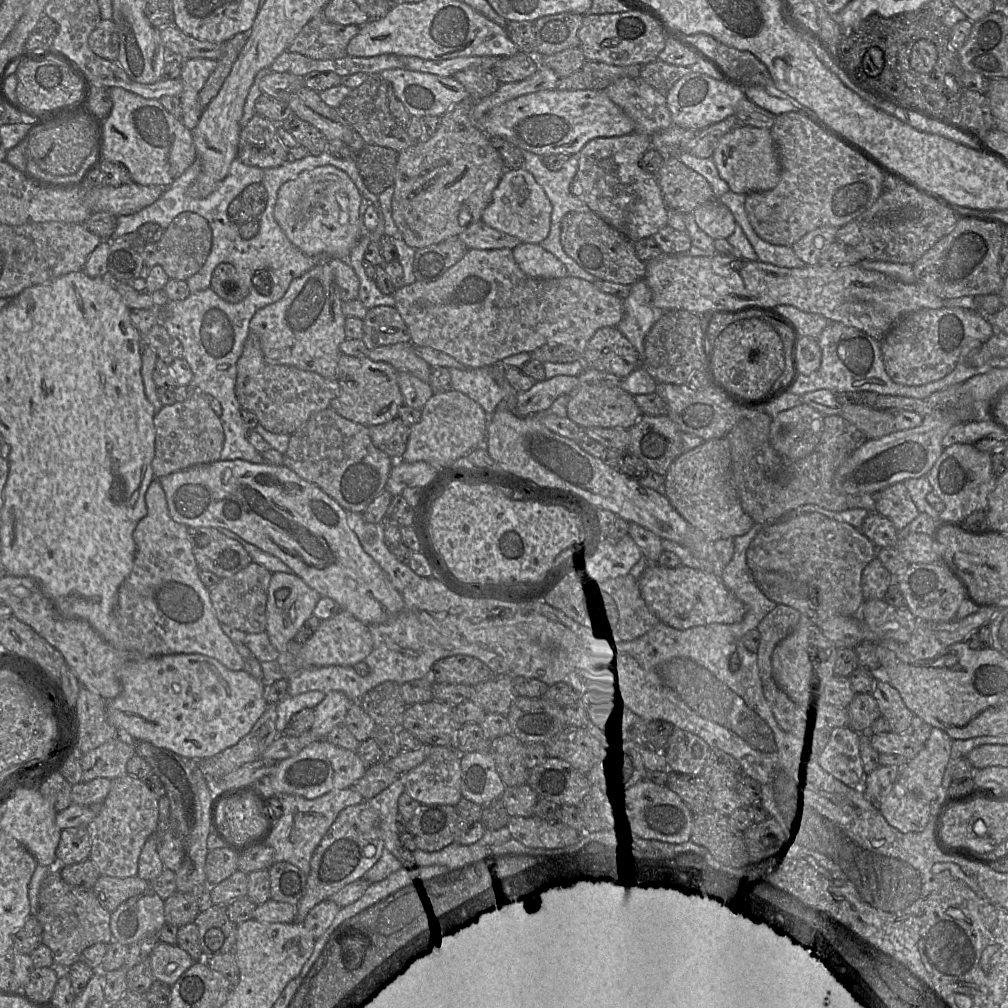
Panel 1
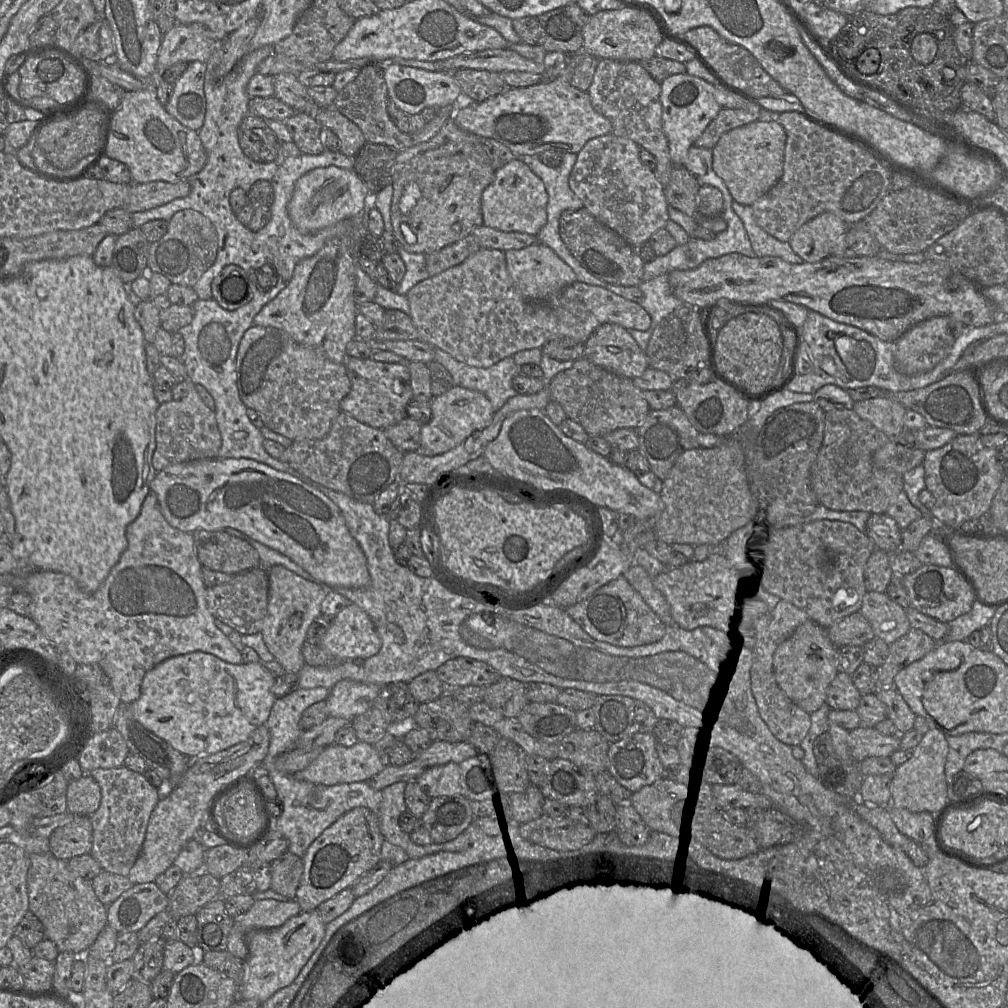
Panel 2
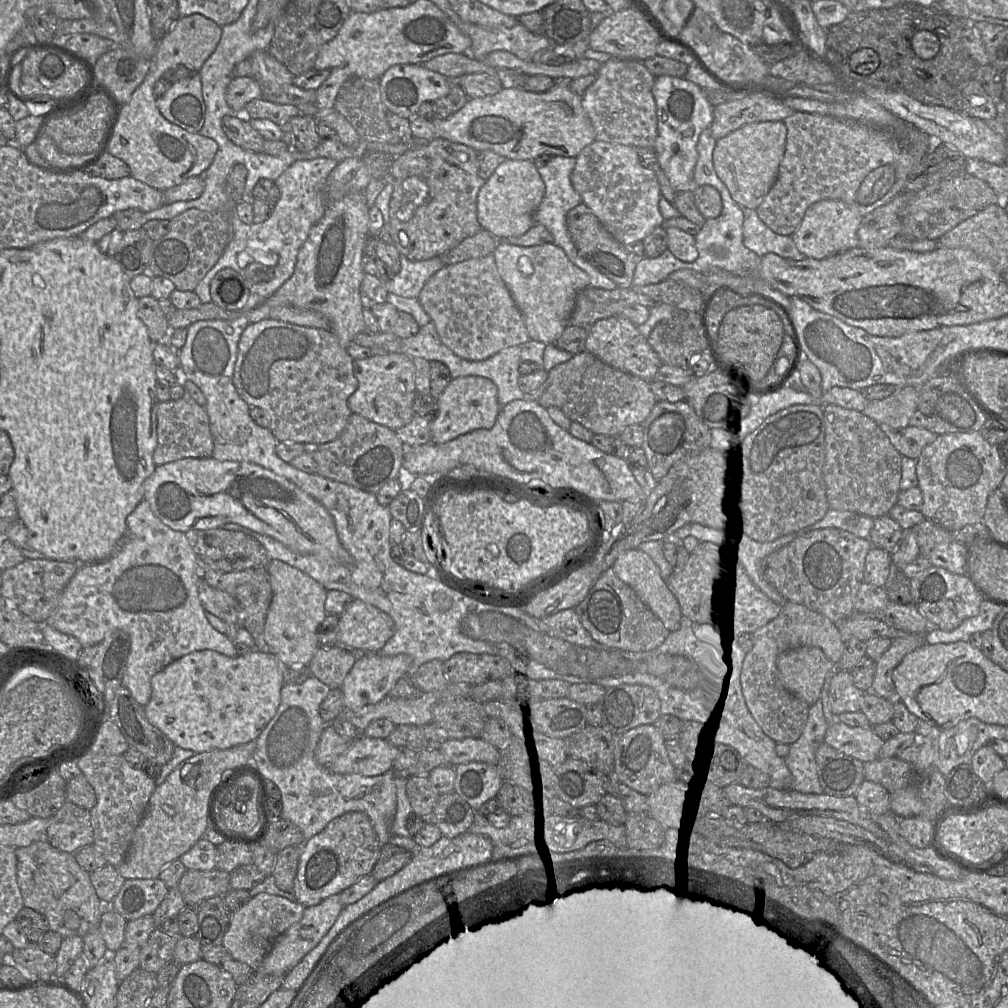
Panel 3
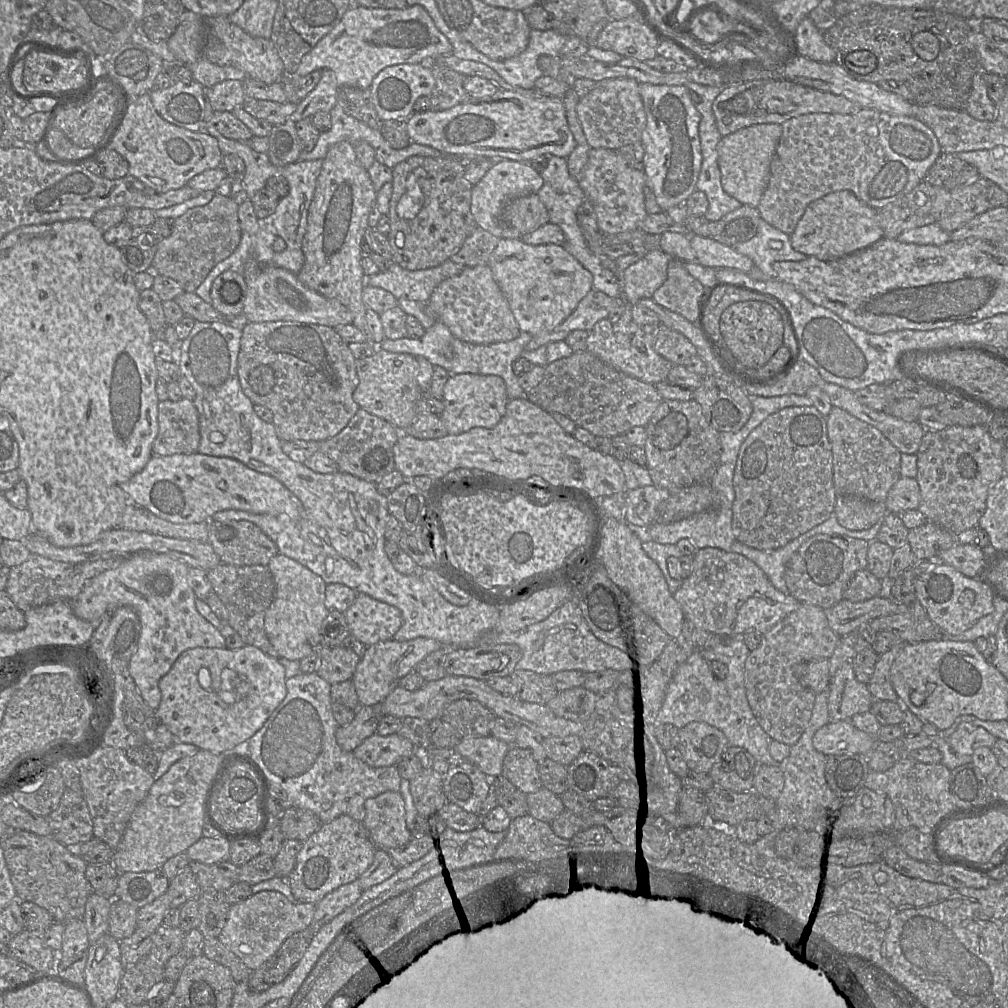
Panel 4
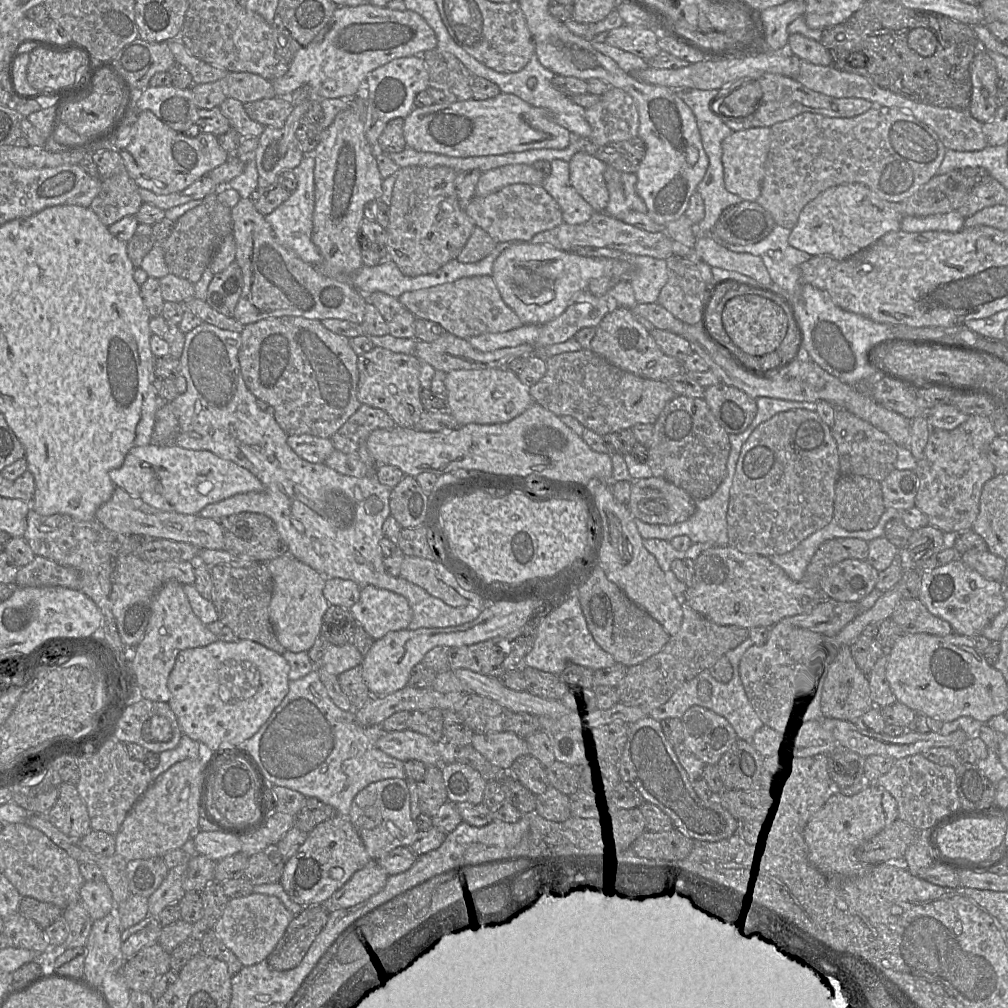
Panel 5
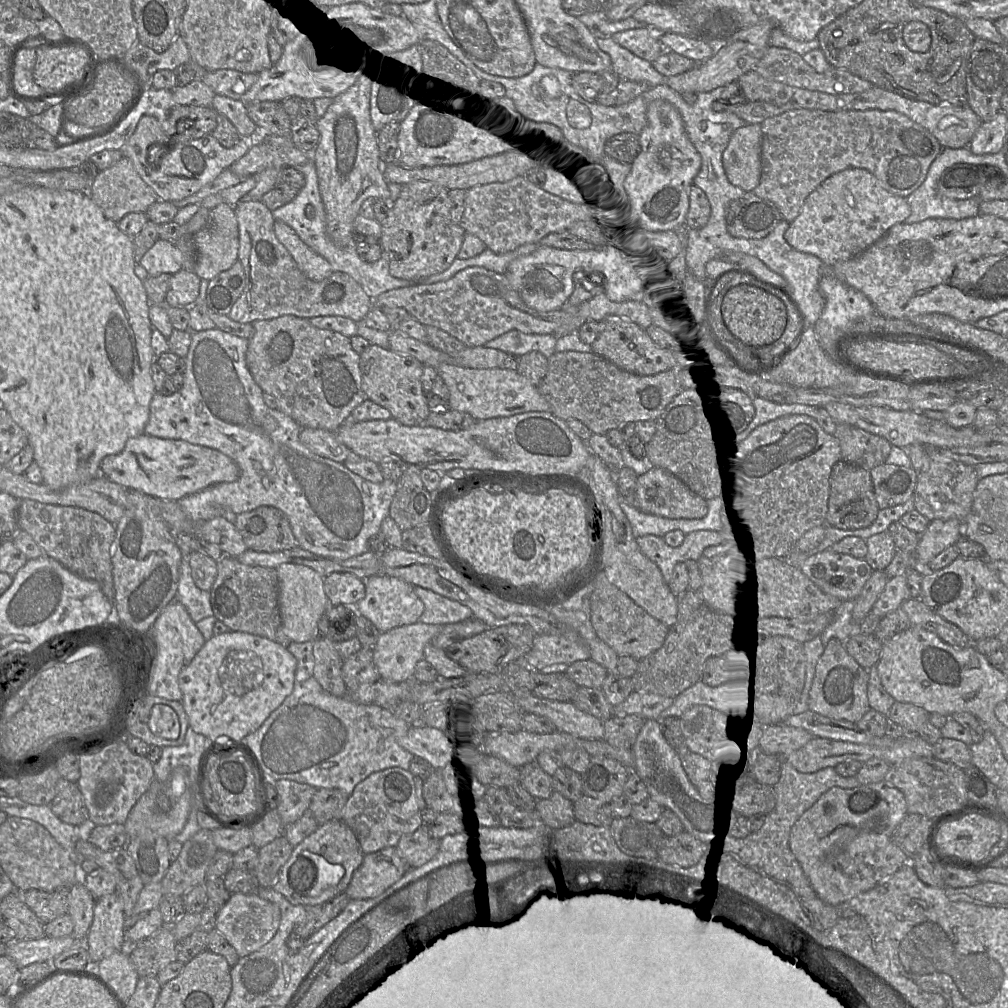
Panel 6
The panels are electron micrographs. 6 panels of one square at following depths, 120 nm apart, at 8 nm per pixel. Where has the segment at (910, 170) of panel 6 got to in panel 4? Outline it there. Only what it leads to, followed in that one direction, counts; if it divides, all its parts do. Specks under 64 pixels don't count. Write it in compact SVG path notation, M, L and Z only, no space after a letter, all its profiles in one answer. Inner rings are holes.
M858 109L852 114L804 114L781 126L782 135L770 164L769 181L757 209L765 222L789 236L811 202L831 192L848 190L871 208L880 209L920 184L942 154L934 132L920 120L876 109Z

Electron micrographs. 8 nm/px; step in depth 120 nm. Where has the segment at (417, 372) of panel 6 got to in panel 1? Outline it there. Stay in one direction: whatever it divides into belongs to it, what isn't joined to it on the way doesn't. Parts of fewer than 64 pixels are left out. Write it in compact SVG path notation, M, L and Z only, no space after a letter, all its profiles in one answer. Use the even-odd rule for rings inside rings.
M341 354L337 380L340 393L331 401L330 408L342 417L366 427L384 424L398 417L404 399L398 384L398 371L391 364L373 361L368 356Z

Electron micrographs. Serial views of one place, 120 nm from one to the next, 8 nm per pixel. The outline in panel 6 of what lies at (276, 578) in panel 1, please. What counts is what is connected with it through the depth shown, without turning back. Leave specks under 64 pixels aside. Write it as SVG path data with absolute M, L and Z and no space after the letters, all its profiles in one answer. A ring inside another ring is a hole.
M283 563L276 568L278 574L278 603L283 631L291 642L303 643L317 639L317 625L326 612L329 600L324 591L324 578L310 567Z

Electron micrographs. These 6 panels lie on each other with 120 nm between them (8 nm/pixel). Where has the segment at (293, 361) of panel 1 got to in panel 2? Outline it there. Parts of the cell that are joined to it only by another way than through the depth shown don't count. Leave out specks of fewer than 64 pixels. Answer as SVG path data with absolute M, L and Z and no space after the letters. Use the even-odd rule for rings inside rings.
M368 208L365 212L349 218L353 219L352 226L343 236L327 241L315 255L300 260L287 286L263 306L254 317L253 325L282 330L297 343L320 349L335 363L344 363L348 357L346 346L356 337L355 318L358 306L354 300L355 266L360 257L363 239L367 234L367 214Z

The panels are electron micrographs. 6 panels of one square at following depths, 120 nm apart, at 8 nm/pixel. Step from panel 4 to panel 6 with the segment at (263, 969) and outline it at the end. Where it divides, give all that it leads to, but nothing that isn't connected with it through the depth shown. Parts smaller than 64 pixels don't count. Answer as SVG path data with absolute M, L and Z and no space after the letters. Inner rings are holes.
M345 892L317 905L306 906L305 919L295 926L287 945L292 951L298 951L304 942L323 925L337 916L351 899Z

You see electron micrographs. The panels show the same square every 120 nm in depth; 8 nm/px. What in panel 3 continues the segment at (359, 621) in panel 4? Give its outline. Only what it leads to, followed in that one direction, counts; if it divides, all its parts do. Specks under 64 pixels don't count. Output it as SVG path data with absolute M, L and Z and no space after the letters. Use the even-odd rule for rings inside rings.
M359 599L339 616L338 644L350 650L379 652L394 633L390 615Z

